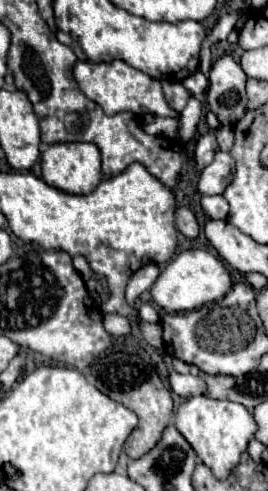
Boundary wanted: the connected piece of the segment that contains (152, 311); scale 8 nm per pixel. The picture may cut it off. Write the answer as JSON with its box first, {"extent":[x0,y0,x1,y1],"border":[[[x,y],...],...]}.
{"extent":[140,302,160,322],"border":[[[151,302],[143,303],[140,306],[140,316],[144,322],[158,322],[160,316],[158,316],[158,310]]]}

